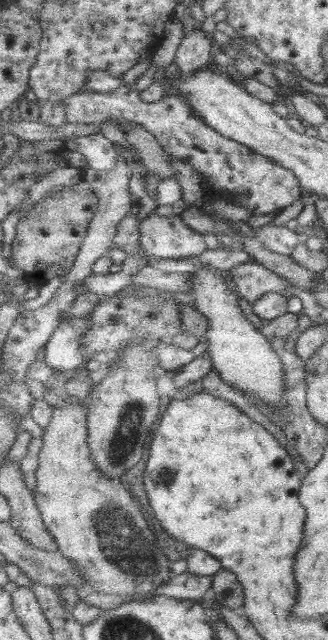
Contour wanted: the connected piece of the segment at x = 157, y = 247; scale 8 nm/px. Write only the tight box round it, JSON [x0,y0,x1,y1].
[138,214,208,259]

